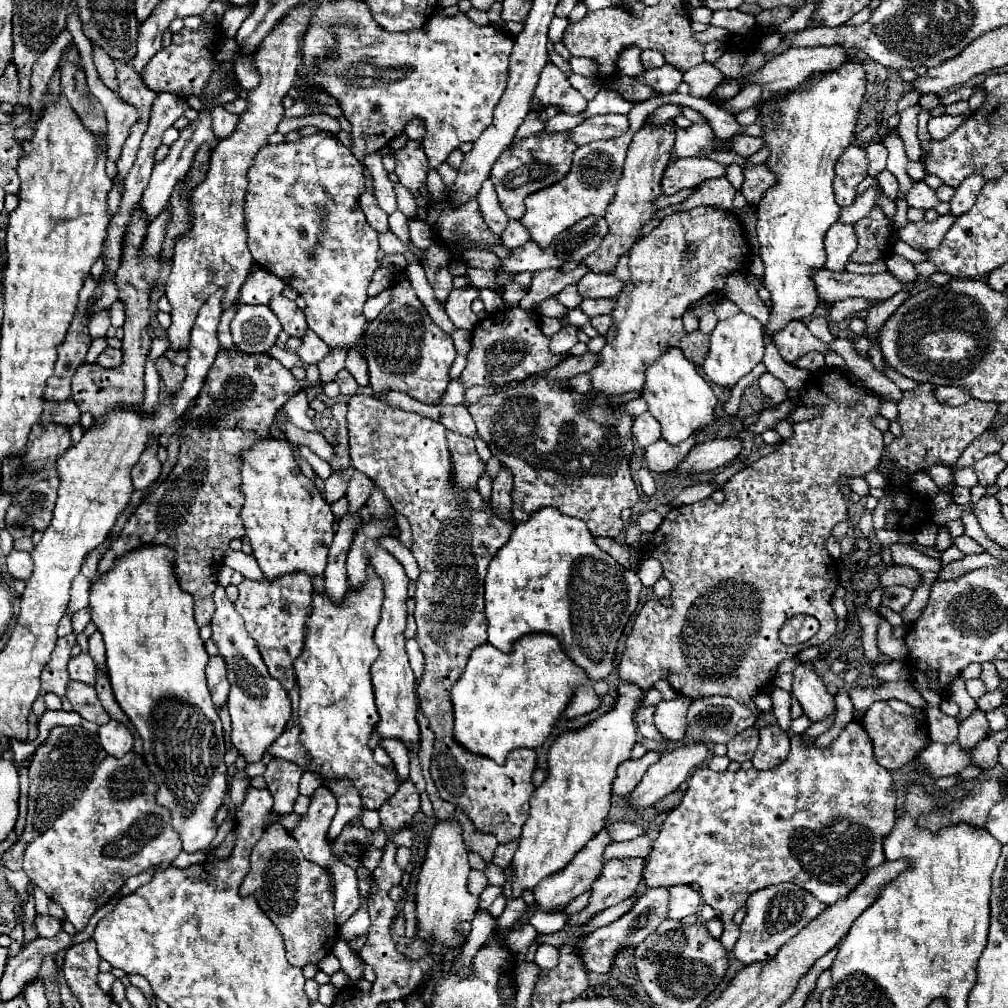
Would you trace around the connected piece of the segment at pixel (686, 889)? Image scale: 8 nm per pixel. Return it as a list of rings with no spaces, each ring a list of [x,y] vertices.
[[[678,884],[678,886],[670,886],[668,888],[668,916],[672,920],[682,920],[690,914],[698,914],[702,900],[700,894],[688,886],[688,884]]]

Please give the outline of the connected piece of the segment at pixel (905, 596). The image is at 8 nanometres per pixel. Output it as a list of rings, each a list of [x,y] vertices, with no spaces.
[[[890,586],[890,588],[884,588],[882,606],[886,606],[892,612],[900,614],[908,606],[912,594],[914,594],[914,590],[912,588],[906,588],[906,586]]]

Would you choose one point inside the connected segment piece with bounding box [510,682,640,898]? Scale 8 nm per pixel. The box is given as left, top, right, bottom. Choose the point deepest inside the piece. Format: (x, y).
(571, 807)

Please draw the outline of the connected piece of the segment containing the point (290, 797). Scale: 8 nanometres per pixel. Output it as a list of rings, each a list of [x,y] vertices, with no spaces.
[[[272,758],[266,766],[264,780],[268,790],[274,796],[274,812],[288,814],[298,796],[298,784],[302,778],[302,770],[296,762],[288,762],[282,758]]]

